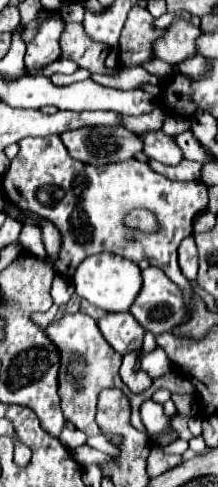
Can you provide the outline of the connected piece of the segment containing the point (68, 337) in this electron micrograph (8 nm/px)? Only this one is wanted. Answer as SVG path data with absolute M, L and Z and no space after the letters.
M66 314L64 318L52 322L46 328L48 338L58 346L60 350L60 358L62 358L62 368L60 368L60 378L58 378L58 394L62 400L62 412L64 418L68 422L72 422L78 430L86 432L88 436L96 436L100 434L100 426L96 424L94 416L96 416L96 402L98 402L98 394L104 388L120 388L128 398L130 398L130 406L132 406L132 420L130 424L136 426L138 430L144 430L144 424L140 420L140 406L142 402L146 402L156 390L166 388L172 394L194 394L194 386L188 379L171 371L167 375L158 378L152 382L152 386L142 392L142 394L132 394L126 384L120 380L118 368L122 362L122 356L112 350L112 346L108 346L108 342L104 340L104 336L98 330L98 324L94 318L86 316L86 314Z

